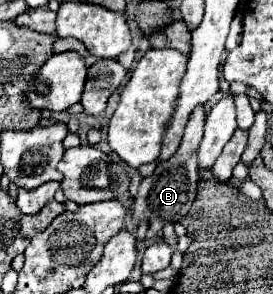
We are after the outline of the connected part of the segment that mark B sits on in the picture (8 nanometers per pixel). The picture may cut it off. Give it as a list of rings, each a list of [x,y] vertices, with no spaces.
[[[199,105],[199,109],[195,109],[195,113],[191,113],[189,123],[185,127],[185,135],[181,139],[179,149],[175,151],[175,155],[167,161],[161,161],[155,169],[155,173],[151,177],[145,177],[139,185],[139,193],[133,199],[133,219],[139,223],[143,219],[149,221],[149,231],[147,237],[155,237],[165,221],[169,219],[169,223],[177,223],[181,221],[181,217],[187,215],[187,211],[191,209],[193,201],[195,201],[195,191],[197,191],[197,175],[199,175],[199,165],[195,161],[197,157],[197,149],[199,149],[199,141],[203,139],[203,125],[205,125],[205,107]]]

